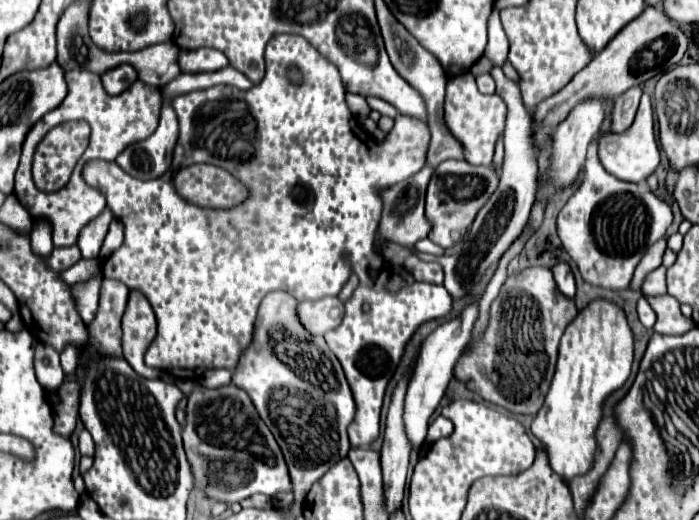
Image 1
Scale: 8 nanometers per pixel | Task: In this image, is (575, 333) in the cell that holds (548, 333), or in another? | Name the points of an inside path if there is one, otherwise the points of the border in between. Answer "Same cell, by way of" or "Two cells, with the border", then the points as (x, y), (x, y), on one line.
Two cells, with the border (538, 412), (543, 406), (555, 374), (560, 340), (568, 324), (572, 323), (572, 320), (576, 318), (579, 311)

